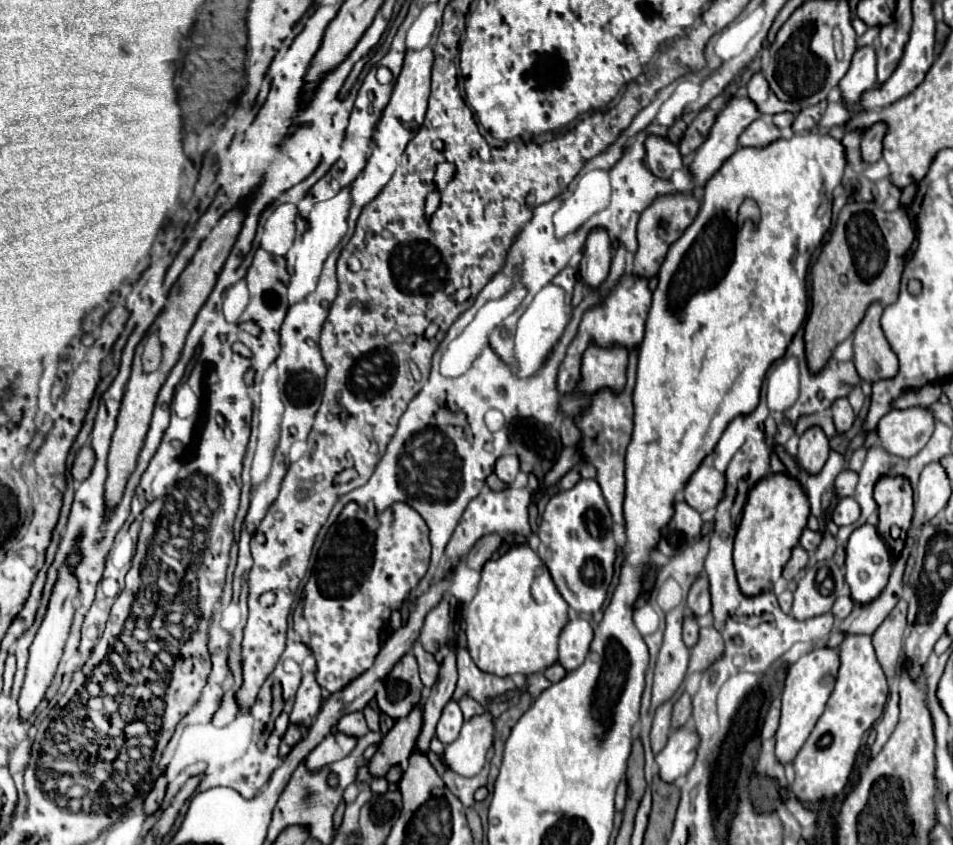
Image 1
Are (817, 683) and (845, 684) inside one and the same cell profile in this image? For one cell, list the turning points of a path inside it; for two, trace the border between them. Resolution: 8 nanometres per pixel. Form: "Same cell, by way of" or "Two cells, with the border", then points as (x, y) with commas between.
Two cells, with the border (808, 737), (816, 726), (818, 719), (824, 713), (826, 703), (834, 690), (840, 668), (838, 650)

